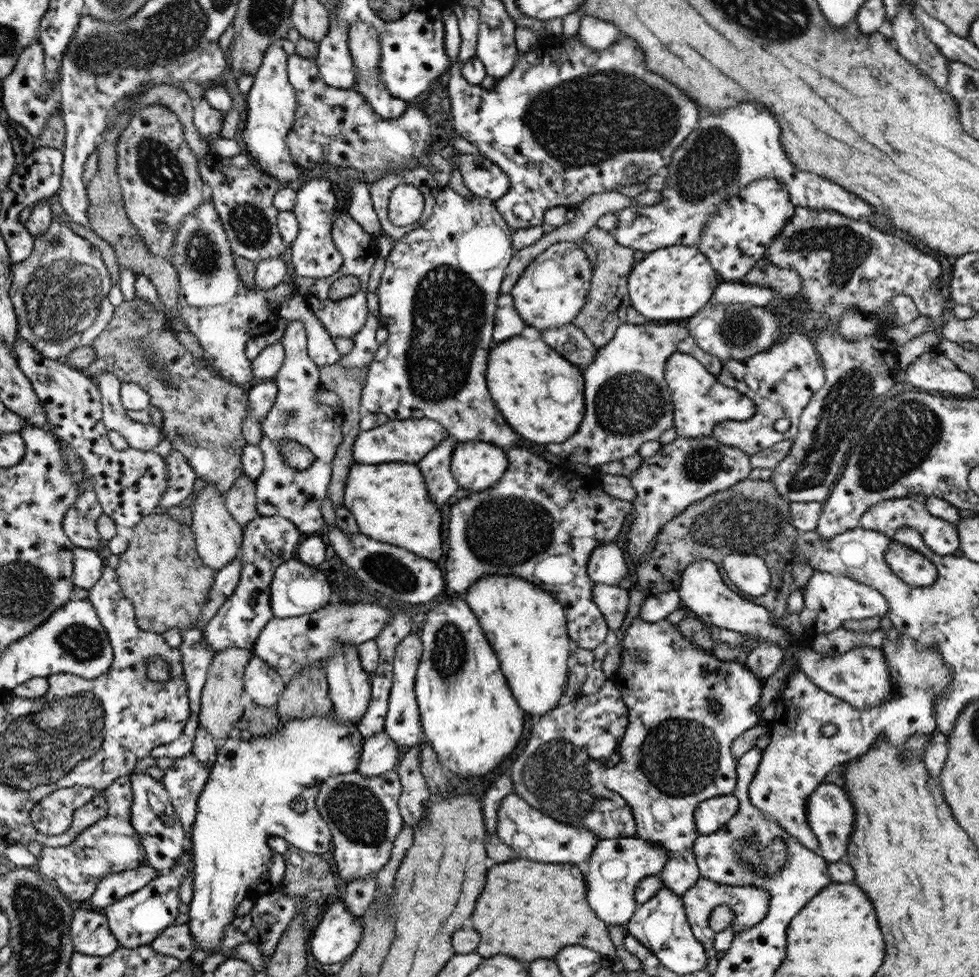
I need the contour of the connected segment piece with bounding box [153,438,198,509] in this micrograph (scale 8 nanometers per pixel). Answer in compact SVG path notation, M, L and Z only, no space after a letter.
M165 438L160 441L153 451L159 454L167 464L169 488L167 488L163 500L159 500L159 506L169 509L181 504L193 494L194 482L196 482L198 474L191 467L187 457L176 449L170 440Z

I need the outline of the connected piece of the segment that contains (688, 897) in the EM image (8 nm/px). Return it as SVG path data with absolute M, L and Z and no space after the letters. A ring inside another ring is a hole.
M702 877L681 896L681 899L683 900L683 907L688 924L691 926L691 931L696 940L699 940L704 945L706 956L710 959L719 956L714 948L715 932L709 927L709 916L715 906L728 905L733 910L735 914L735 919L733 920L735 934L762 922L769 909L769 894L761 888L718 884Z

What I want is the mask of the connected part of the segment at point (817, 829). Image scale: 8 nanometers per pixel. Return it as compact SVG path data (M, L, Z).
M823 782L807 800L807 821L819 842L819 853L827 863L845 859L848 850L849 836L853 831L855 810L847 790L841 785Z

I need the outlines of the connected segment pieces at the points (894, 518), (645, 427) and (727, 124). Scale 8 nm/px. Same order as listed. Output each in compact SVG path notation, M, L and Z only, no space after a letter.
M908 496L878 502L861 516L860 526L876 532L882 532L888 536L893 535L899 528L904 526L914 528L923 536L923 541L940 556L953 555L960 548L957 526L950 524L947 520L932 516L919 497Z
M676 322L621 324L612 340L598 349L592 364L582 369L585 413L578 430L568 440L547 444L545 448L560 457L563 462L587 464L596 469L599 465L632 456L638 453L642 443L660 438L667 428L674 426L674 407L665 382L665 362L677 352L697 358L714 376L718 376L722 370L723 361L704 352L696 344L687 327L677 325Z
M740 104L732 110L726 110L718 116L706 116L700 118L698 130L694 130L687 136L684 143L672 154L672 162L663 171L666 178L666 188L661 191L662 199L653 205L632 205L618 211L617 227L610 231L620 246L639 250L645 254L654 252L658 248L683 245L696 247L701 241L701 234L709 221L709 218L719 210L719 204L739 194L744 187L758 179L778 179L790 197L790 202L798 206L817 208L817 210L833 210L841 215L862 221L874 214L875 208L855 194L840 187L826 178L822 178L812 172L798 170L782 150L780 144L780 128L776 126L776 120L770 116L764 106L756 104Z

